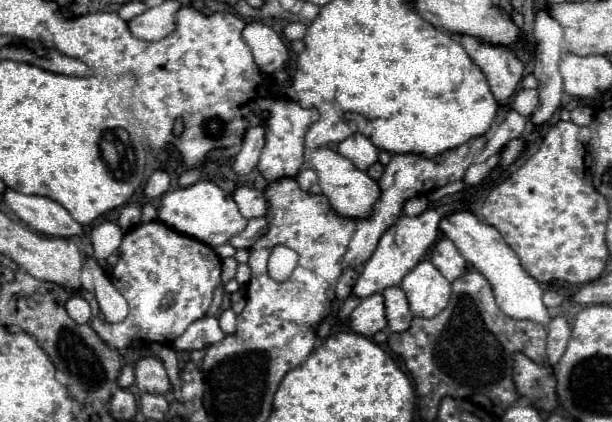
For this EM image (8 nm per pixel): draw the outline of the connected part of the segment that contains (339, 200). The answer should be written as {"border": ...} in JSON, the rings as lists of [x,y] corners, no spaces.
{"border":[[[330,148],[314,150],[314,154],[310,158],[310,166],[318,174],[318,184],[324,192],[324,196],[330,200],[332,208],[340,216],[348,216],[348,218],[370,216],[374,202],[380,198],[380,188],[368,174],[362,174],[348,158],[340,156],[336,150],[330,150]]]}

